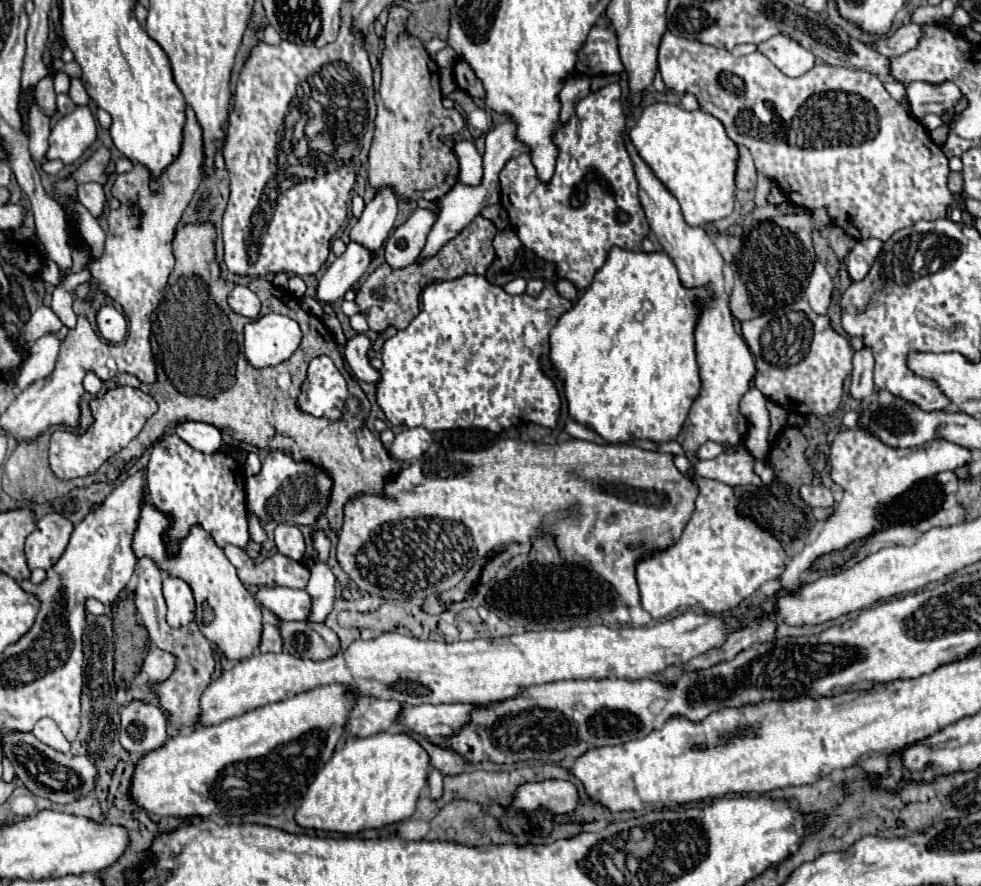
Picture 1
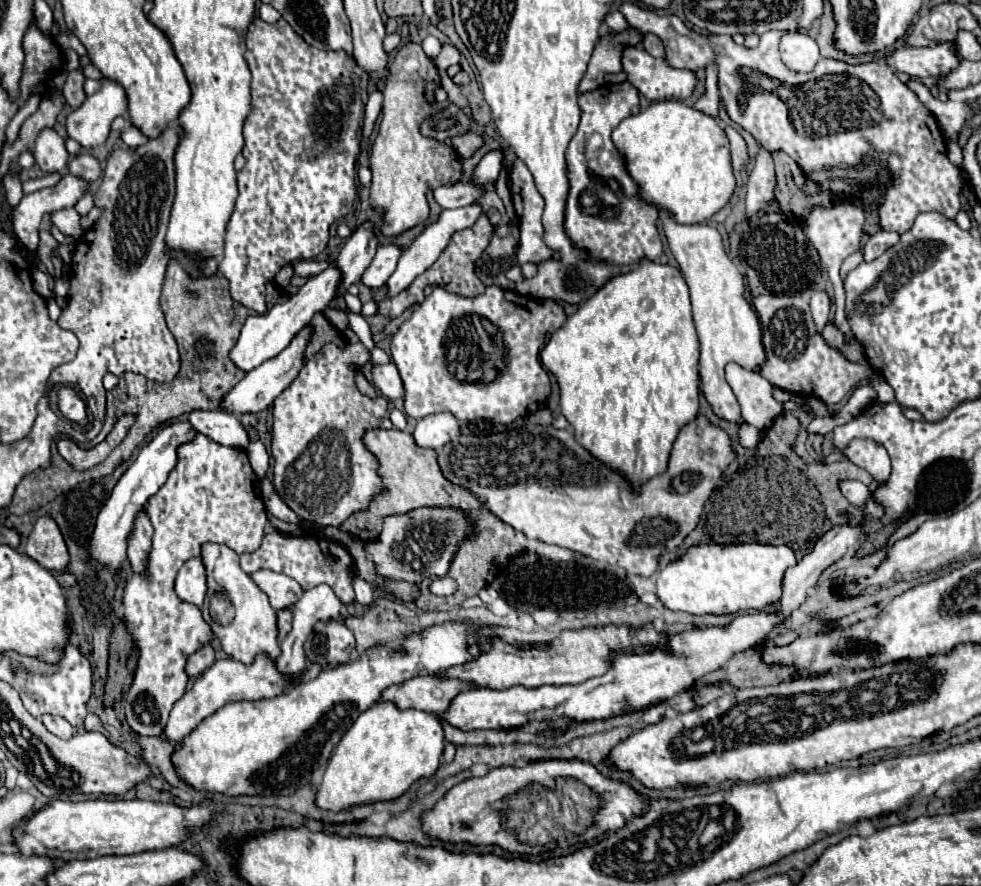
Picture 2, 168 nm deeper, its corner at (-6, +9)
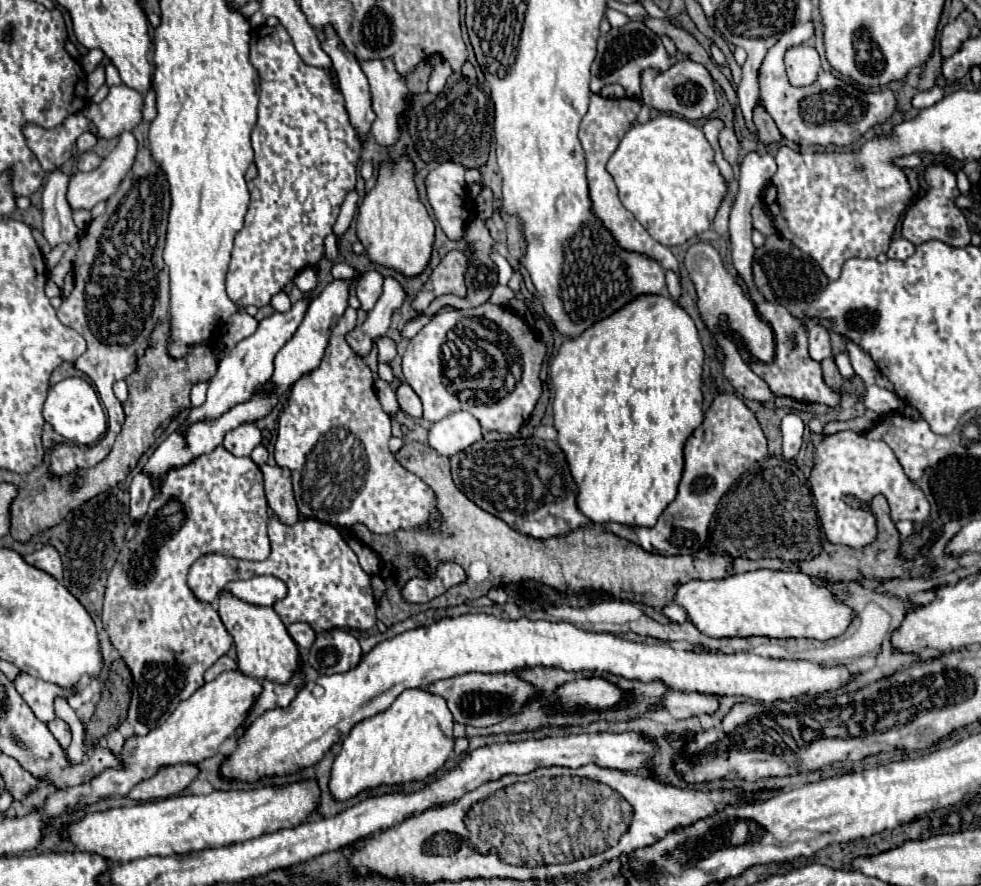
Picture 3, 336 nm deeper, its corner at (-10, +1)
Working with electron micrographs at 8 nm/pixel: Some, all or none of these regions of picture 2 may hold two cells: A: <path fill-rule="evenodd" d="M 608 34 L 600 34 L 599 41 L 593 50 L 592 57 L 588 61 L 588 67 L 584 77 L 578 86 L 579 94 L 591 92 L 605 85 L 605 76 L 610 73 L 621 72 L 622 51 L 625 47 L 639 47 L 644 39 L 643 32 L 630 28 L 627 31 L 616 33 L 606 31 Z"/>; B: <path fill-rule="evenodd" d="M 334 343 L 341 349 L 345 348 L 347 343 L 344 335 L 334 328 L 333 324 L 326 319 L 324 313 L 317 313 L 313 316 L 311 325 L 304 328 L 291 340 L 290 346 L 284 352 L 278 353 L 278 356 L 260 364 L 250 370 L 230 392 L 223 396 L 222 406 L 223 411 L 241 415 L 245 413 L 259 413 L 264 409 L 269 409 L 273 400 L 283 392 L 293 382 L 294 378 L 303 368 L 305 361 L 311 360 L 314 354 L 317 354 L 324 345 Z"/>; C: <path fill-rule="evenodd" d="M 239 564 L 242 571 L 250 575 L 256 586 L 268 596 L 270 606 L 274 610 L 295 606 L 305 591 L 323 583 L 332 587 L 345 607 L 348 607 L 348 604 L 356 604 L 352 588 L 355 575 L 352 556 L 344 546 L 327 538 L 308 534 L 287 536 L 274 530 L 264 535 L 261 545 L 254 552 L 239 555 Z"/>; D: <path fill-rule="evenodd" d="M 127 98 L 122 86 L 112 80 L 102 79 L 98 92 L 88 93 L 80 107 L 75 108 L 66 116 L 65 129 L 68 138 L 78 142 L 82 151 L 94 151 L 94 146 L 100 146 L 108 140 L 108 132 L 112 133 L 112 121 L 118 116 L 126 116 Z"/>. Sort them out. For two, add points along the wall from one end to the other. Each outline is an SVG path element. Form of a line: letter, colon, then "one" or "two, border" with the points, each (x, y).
A: one
B: two, border (310, 326), (311, 330), (302, 354), (305, 360)
C: two, border (250, 575), (258, 569), (270, 569), (289, 575), (304, 591)
D: one

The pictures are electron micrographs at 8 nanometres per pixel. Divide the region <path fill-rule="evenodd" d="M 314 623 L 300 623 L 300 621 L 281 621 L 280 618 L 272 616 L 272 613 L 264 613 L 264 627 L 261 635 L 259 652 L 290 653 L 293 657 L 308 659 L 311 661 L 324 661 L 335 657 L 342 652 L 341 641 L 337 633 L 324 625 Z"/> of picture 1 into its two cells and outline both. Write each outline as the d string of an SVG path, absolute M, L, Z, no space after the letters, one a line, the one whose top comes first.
M264 613L264 627L261 635L259 652L281 653L284 651L283 640L280 628L277 624L277 617L272 613Z
M277 618L285 652L293 657L311 661L324 661L342 652L337 633L322 623L281 621Z

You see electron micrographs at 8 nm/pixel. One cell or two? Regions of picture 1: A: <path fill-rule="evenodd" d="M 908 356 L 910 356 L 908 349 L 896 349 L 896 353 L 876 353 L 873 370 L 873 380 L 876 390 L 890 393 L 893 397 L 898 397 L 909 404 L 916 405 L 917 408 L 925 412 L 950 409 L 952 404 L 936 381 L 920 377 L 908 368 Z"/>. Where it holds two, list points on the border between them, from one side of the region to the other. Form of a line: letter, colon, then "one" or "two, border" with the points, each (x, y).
A: one

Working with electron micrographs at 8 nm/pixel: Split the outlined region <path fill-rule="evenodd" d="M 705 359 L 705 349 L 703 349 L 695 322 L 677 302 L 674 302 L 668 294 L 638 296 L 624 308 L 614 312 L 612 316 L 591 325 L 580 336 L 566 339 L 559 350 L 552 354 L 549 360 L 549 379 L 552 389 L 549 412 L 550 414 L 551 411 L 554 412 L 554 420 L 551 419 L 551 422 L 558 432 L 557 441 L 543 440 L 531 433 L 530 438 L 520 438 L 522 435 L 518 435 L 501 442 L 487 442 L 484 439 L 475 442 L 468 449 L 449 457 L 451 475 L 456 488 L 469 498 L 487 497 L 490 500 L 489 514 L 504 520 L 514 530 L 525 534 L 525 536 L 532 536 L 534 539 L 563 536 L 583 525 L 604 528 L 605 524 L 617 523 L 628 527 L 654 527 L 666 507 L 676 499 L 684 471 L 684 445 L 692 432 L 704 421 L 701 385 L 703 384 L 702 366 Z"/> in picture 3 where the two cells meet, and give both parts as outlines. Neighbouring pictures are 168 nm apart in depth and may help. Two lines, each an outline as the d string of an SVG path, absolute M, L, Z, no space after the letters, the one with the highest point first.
M668 294L642 295L630 301L624 308L618 309L612 316L591 325L580 336L574 339L566 339L556 353L549 360L549 379L552 389L552 400L549 412L554 412L554 420L551 419L557 434L557 444L561 448L574 481L578 486L576 505L578 510L588 518L590 525L605 527L608 523L617 523L628 527L652 528L658 522L660 515L664 513L678 494L678 487L684 471L684 445L692 432L704 421L702 410L703 393L703 362L706 353L701 343L700 335L695 322L689 314L674 302Z
M531 433L530 438L520 438L518 435L509 440L487 442L482 439L468 449L462 450L449 457L453 482L463 494L469 498L476 496L487 497L490 500L490 513L504 520L514 530L532 536L534 539L559 537L583 525L590 525L588 518L578 510L576 496L578 486L569 466L558 447L557 441L543 440Z

